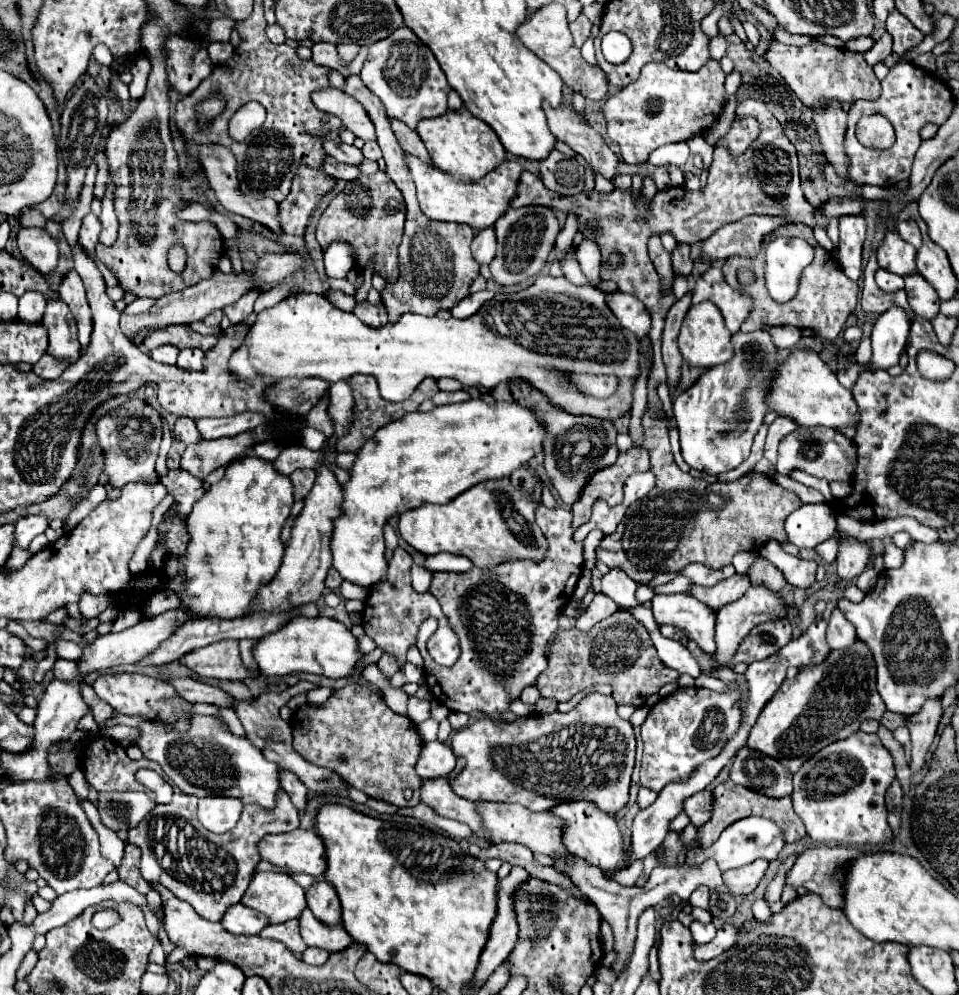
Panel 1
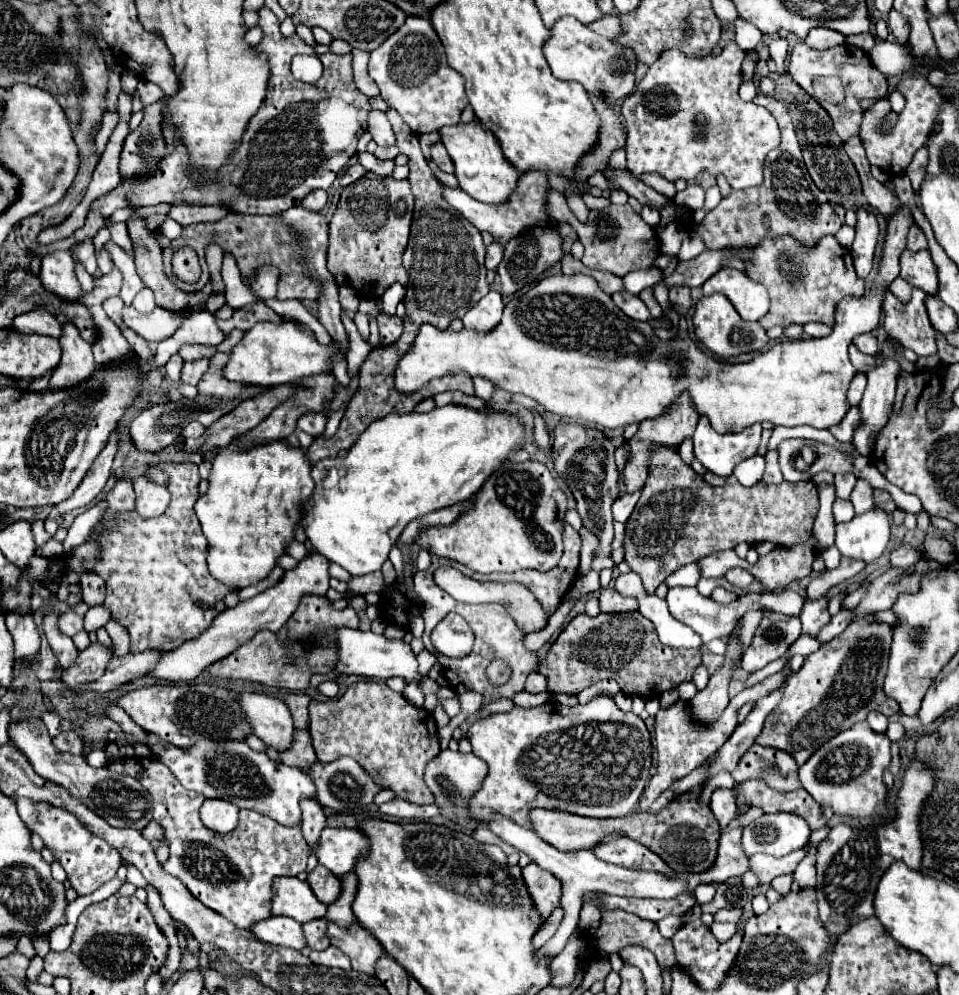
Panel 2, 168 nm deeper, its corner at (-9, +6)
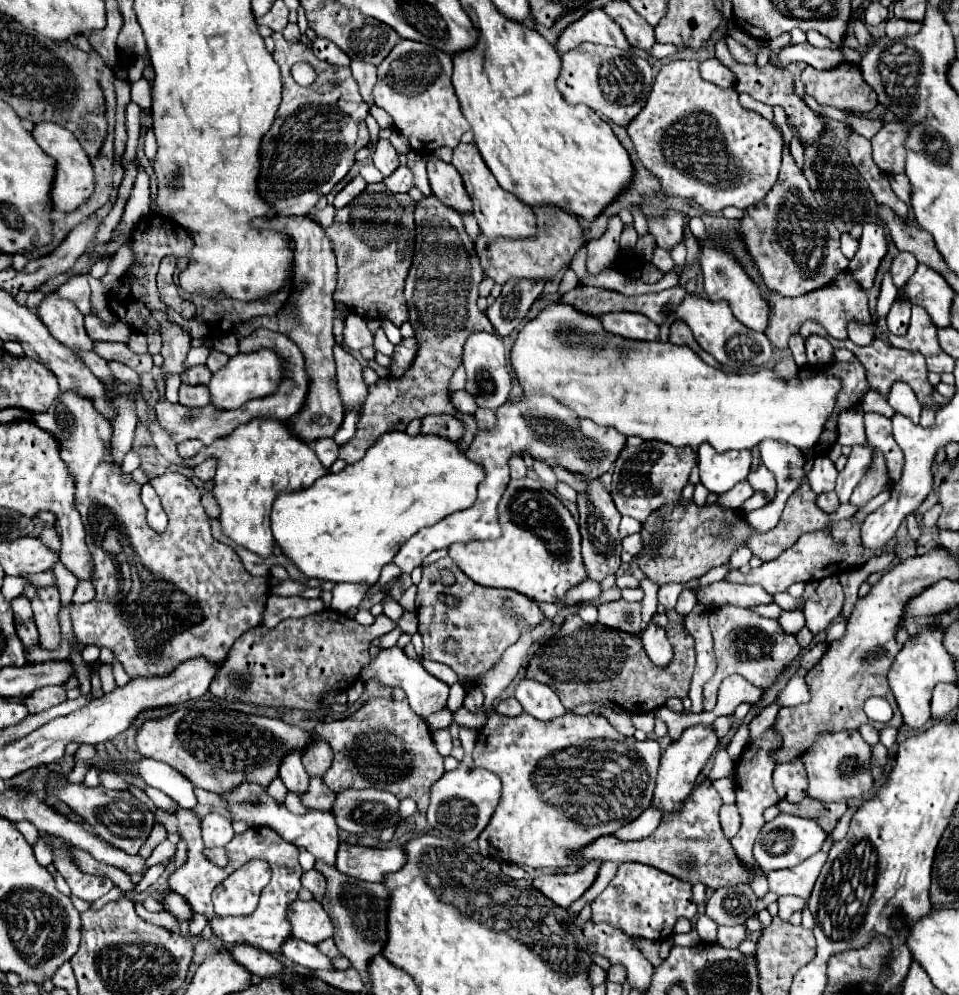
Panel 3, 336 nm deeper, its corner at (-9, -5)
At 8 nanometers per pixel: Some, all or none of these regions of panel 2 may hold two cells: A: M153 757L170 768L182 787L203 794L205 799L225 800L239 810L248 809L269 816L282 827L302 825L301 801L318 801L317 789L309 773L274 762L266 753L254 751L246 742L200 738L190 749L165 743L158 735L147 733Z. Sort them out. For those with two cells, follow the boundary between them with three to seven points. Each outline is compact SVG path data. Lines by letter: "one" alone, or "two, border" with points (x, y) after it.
A: one

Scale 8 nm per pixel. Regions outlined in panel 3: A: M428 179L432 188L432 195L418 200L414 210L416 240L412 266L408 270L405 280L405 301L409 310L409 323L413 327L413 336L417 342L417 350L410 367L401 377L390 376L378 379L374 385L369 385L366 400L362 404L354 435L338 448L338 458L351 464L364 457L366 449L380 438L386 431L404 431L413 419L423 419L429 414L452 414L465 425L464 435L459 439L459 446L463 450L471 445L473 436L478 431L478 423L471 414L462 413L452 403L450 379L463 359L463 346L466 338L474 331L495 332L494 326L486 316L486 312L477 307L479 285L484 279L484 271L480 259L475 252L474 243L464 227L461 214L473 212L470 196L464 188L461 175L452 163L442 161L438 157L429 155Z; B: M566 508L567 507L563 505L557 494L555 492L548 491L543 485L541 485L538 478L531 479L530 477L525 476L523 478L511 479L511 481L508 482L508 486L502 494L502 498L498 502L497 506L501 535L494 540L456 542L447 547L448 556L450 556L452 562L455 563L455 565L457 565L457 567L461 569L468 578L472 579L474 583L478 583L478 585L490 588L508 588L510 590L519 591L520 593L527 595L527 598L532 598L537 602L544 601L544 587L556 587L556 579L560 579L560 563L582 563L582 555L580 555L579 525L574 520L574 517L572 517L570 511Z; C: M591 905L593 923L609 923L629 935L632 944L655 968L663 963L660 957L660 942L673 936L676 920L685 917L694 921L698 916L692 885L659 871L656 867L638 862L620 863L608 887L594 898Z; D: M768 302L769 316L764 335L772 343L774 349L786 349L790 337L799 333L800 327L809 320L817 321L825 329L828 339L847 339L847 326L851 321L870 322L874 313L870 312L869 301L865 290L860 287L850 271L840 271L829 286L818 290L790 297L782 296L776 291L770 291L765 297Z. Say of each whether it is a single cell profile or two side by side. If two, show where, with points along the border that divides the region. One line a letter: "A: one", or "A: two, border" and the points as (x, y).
A: two, border (433, 191), (446, 205), (452, 206), (460, 214)
B: one
C: two, border (631, 938), (633, 936), (645, 937), (659, 942)
D: one

